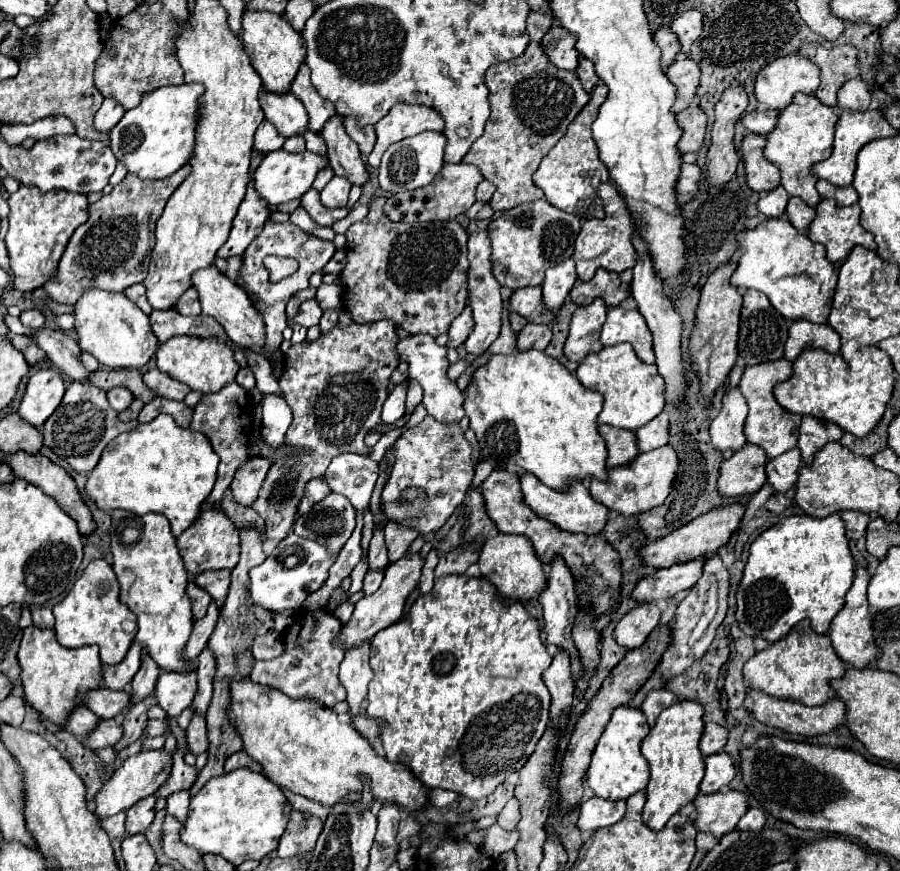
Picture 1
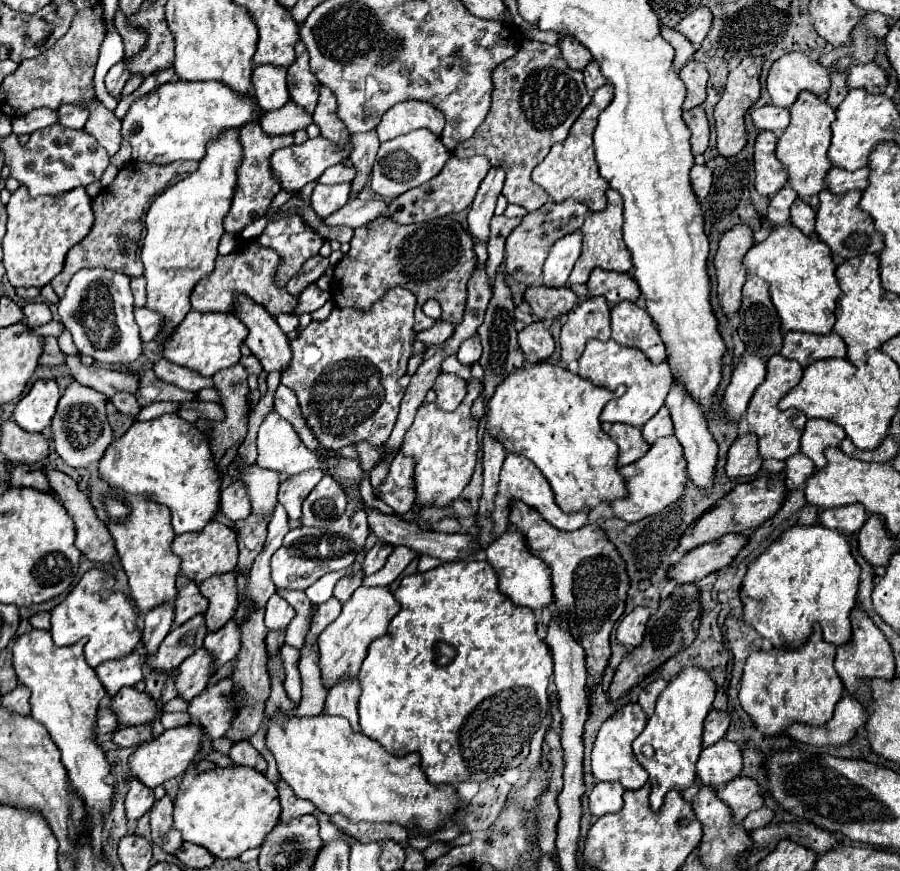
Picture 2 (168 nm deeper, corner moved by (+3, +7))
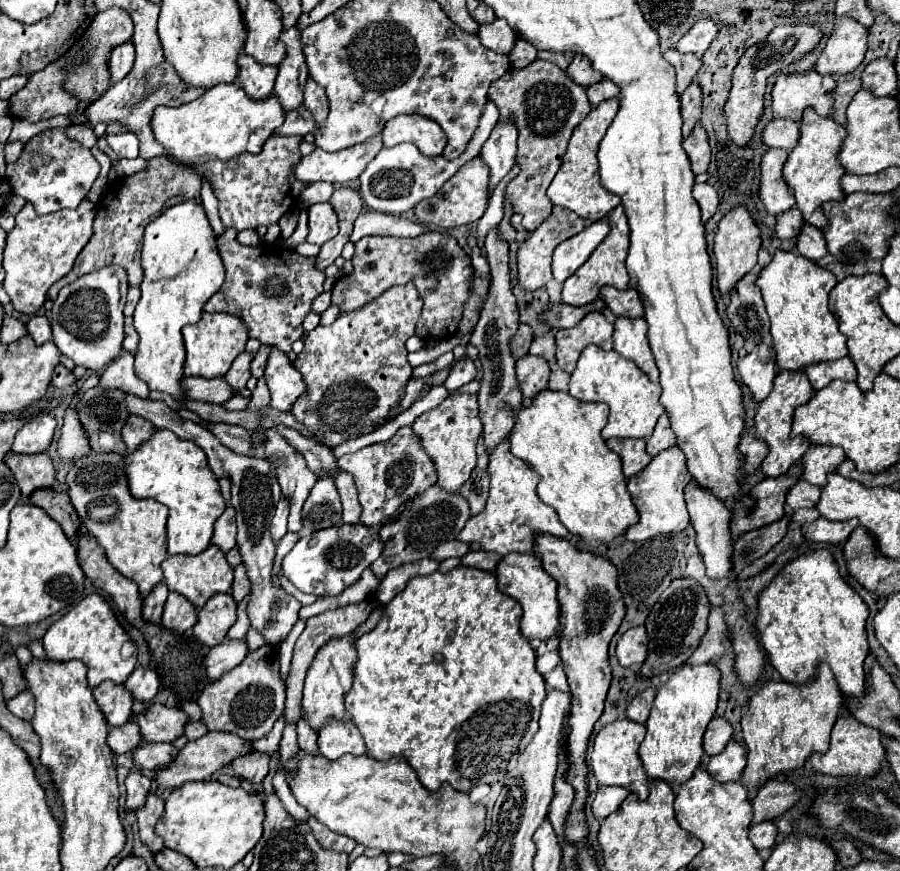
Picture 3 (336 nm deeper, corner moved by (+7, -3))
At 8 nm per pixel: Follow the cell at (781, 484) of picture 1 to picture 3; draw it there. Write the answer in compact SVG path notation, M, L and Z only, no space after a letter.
M798 480L786 494L786 504L790 508L814 508L816 500L820 500L820 488L808 484L806 480Z

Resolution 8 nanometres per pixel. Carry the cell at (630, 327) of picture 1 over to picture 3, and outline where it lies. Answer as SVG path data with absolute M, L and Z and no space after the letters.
M616 318L614 350L620 356L636 362L650 376L652 382L658 382L658 366L650 352L646 330L648 326L644 324L644 318Z

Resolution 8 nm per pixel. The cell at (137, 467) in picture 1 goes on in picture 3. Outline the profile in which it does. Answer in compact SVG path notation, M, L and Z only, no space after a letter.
M158 430L152 434L152 438L148 438L144 444L140 444L140 448L128 452L124 456L124 464L126 464L124 472L126 472L130 494L134 498L152 498L152 500L168 506L168 510L170 510L168 524L166 524L168 554L200 554L202 550L206 550L212 540L212 526L214 526L216 518L224 512L226 502L220 494L218 478L208 468L204 450L198 448L196 444L192 444L190 440L178 438L174 432Z

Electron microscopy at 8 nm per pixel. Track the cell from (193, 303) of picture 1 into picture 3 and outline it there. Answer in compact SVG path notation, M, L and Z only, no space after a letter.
M226 230L218 238L218 250L226 268L222 288L204 304L204 312L226 312L246 324L248 336L262 344L276 344L282 352L290 352L292 344L304 334L302 322L310 312L312 300L322 294L326 274L312 268L314 258L302 256L296 250L280 248L278 244L260 242L258 246L242 246L236 240L236 230Z

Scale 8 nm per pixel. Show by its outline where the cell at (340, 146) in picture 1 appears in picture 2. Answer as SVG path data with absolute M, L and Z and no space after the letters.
M320 86L320 98L318 98L318 106L314 110L314 124L320 128L322 136L326 136L334 144L342 146L350 140L346 126L342 124L342 120L336 114L336 98L326 86Z

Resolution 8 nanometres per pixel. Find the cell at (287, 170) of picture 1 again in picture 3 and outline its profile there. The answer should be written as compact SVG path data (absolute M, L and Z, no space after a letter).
M374 136L364 144L356 144L338 152L326 152L322 148L316 148L312 154L300 158L300 162L294 164L294 176L302 184L310 184L316 180L332 184L350 182L362 174L362 170L380 150L380 136Z

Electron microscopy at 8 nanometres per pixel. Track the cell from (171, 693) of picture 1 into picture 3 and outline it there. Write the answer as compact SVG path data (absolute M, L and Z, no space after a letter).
M224 640L218 646L210 648L210 652L204 656L202 666L206 668L206 682L214 682L220 676L224 676L228 670L238 666L246 658L246 642L230 642Z

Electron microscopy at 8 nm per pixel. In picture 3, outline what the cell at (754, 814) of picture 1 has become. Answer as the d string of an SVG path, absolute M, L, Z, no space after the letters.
M764 820L764 822L756 824L756 826L752 826L750 828L750 840L752 840L752 844L758 850L770 848L774 844L774 840L776 840L776 826L774 826L774 822L772 820Z

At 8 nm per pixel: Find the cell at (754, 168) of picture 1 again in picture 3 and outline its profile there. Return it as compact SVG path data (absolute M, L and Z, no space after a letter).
M768 148L762 156L760 162L760 200L764 204L764 208L768 210L768 214L778 216L782 210L786 212L788 208L794 206L794 196L790 194L788 186L784 186L784 178L782 178L782 164L786 160L788 152L786 150L778 150L778 148Z

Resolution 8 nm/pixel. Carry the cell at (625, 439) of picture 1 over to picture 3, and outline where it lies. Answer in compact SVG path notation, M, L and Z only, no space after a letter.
M612 438L608 440L608 446L610 450L614 450L620 456L622 472L626 478L638 474L652 460L646 454L646 442L638 438Z

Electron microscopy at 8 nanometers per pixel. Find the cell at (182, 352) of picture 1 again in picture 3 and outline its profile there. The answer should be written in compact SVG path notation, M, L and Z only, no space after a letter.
M224 312L218 314L202 314L202 318L182 328L184 336L184 348L186 348L186 362L184 362L184 376L200 376L200 378L218 378L224 376L236 356L244 352L244 344L248 340L248 334L244 332L244 326L234 316L228 316Z

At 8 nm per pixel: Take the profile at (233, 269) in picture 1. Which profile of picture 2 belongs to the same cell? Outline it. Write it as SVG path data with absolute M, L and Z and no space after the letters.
M310 284L302 294L300 294L300 302L296 308L296 316L304 314L304 312L314 312L320 306L324 306L324 302L330 300L330 292L322 292L316 284Z

